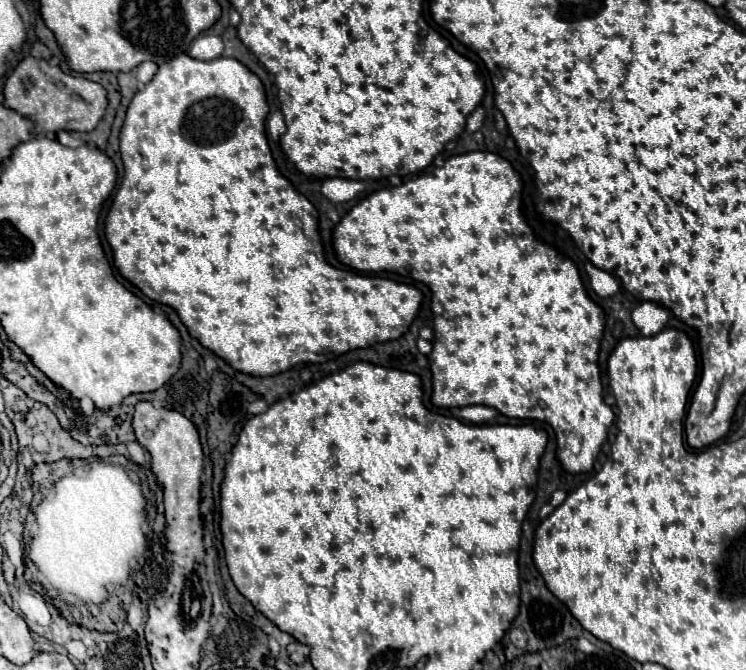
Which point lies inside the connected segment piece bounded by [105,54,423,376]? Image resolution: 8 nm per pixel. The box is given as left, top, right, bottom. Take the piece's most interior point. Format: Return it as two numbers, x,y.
203,222

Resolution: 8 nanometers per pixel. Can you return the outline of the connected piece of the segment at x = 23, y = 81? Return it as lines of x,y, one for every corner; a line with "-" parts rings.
33,56
19,62
19,66
7,78
3,94
5,94
5,106
7,108
13,108
19,114
29,116
31,120
35,120
35,134
41,134
43,130
47,130
47,132
57,132
57,130
91,132
99,124
99,120
103,118
105,108
107,108
107,90
101,84
91,82
91,80
81,78
81,76
65,74
59,66
51,66
47,60
33,58

